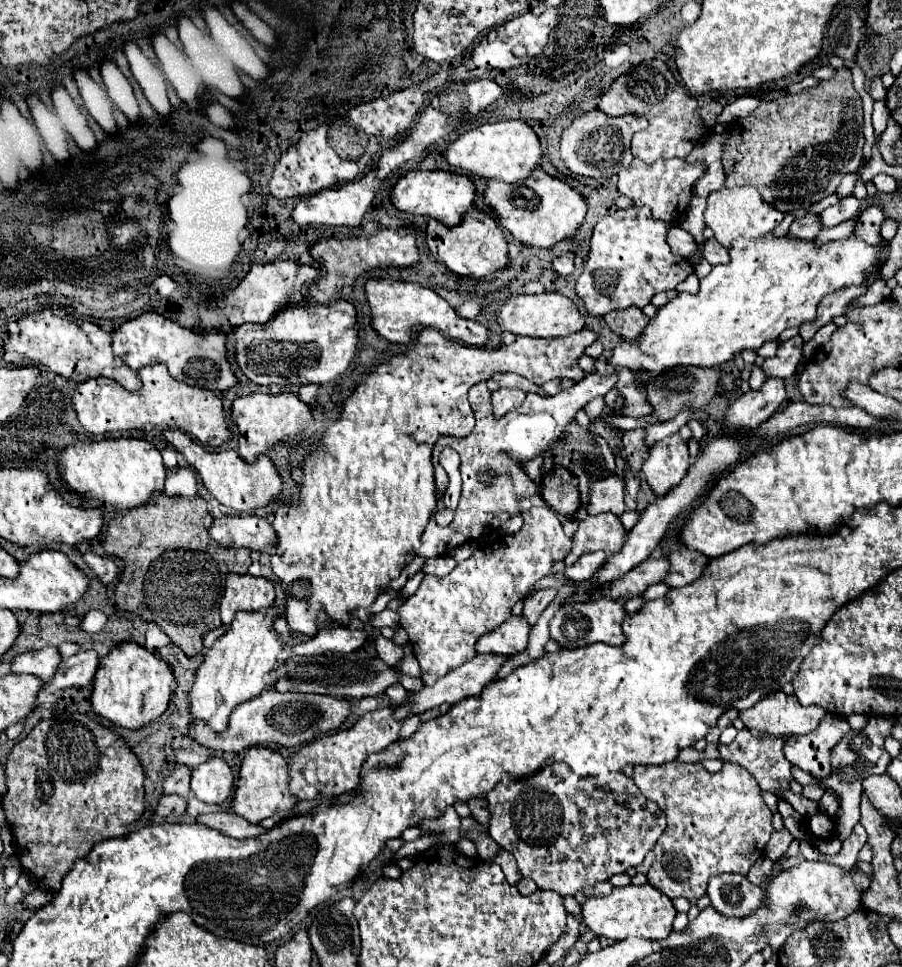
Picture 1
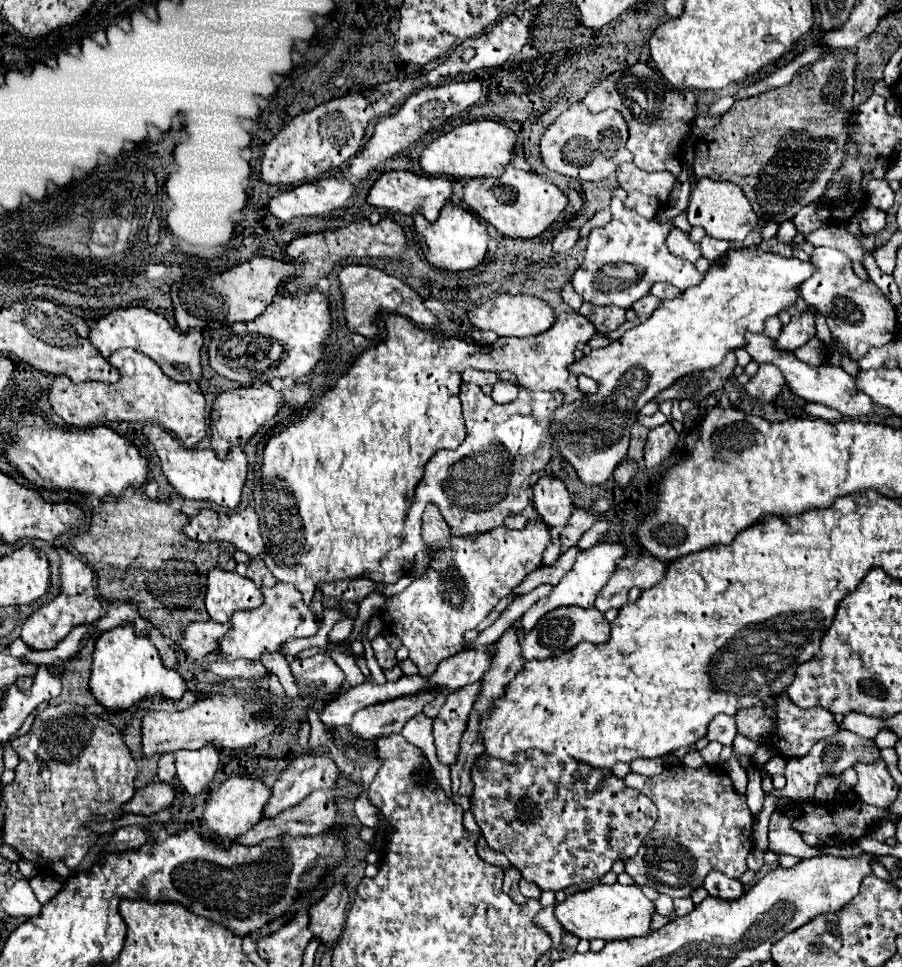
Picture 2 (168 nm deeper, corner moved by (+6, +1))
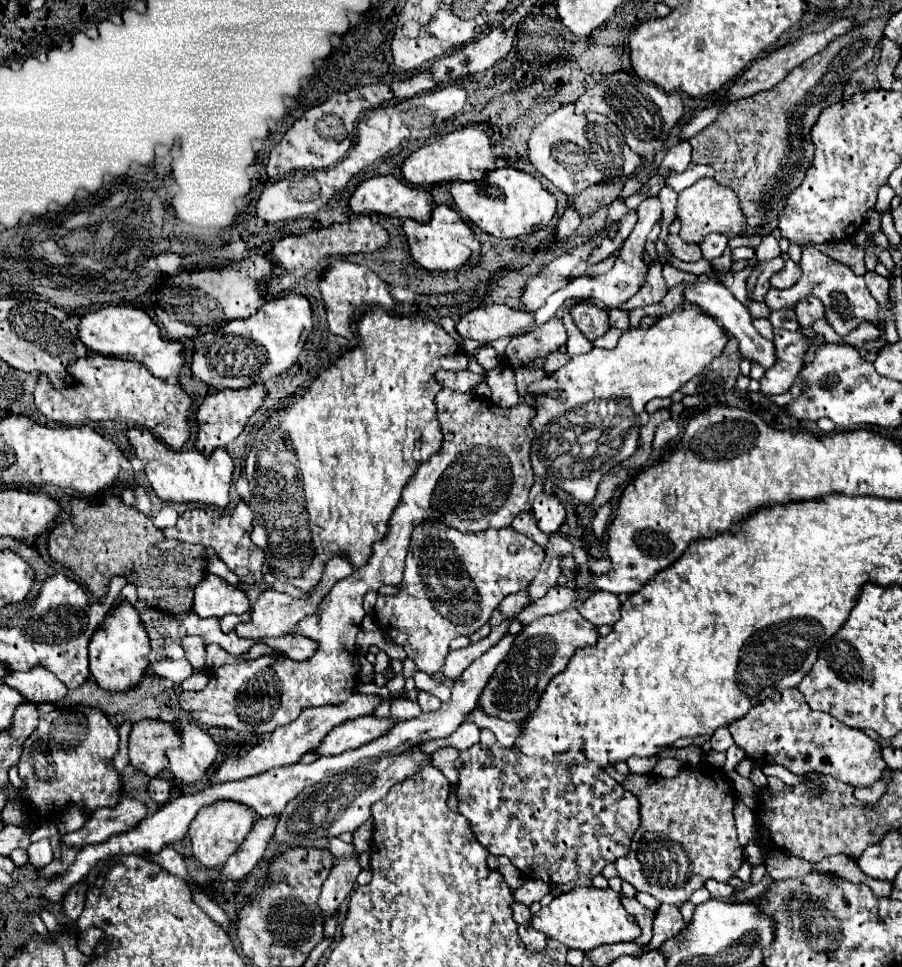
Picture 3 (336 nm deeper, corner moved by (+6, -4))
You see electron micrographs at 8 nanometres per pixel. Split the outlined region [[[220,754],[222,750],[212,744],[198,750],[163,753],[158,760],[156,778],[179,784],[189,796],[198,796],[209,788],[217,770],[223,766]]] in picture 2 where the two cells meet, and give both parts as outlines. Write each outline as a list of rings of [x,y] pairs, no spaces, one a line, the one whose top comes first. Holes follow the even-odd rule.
[[[206,744],[198,750],[183,749],[175,753],[176,784],[189,796],[198,796],[209,788],[214,776],[223,766],[220,762],[222,750],[212,744]]]
[[[163,753],[160,755],[157,764],[156,778],[162,782],[176,784],[176,759],[175,753]]]

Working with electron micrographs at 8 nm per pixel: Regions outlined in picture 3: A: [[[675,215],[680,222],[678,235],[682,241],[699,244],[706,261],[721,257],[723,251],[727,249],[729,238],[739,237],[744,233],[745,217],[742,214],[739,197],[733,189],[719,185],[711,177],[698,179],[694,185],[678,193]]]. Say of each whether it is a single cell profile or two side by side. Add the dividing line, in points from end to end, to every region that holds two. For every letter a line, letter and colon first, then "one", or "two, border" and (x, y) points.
A: two, border (728, 238), (722, 232), (711, 231), (702, 238), (699, 244)

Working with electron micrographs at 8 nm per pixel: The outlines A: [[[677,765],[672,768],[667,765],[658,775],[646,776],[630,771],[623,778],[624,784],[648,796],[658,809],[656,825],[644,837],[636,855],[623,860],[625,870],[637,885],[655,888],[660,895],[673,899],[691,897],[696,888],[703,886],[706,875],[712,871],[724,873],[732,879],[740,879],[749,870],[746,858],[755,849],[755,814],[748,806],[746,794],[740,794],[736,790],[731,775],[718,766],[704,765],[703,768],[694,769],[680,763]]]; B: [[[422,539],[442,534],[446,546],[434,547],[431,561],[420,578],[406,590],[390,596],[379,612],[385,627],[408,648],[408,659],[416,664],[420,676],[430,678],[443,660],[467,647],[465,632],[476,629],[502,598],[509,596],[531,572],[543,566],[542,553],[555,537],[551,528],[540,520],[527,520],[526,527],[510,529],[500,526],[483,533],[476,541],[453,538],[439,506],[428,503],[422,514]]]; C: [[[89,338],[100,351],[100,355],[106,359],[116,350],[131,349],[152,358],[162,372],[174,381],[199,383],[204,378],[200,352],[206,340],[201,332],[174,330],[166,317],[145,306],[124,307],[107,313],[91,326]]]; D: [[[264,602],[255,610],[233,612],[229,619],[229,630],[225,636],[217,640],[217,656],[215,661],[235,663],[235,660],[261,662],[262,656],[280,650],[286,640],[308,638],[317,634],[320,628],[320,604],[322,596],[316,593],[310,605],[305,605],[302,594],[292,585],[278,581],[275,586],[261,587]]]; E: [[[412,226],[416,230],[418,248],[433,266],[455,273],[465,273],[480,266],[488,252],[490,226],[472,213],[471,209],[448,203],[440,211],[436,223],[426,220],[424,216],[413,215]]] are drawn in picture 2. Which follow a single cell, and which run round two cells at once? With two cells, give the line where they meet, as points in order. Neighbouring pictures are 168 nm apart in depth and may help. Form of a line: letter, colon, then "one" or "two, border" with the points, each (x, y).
A: one
B: one
C: one
D: one
E: one

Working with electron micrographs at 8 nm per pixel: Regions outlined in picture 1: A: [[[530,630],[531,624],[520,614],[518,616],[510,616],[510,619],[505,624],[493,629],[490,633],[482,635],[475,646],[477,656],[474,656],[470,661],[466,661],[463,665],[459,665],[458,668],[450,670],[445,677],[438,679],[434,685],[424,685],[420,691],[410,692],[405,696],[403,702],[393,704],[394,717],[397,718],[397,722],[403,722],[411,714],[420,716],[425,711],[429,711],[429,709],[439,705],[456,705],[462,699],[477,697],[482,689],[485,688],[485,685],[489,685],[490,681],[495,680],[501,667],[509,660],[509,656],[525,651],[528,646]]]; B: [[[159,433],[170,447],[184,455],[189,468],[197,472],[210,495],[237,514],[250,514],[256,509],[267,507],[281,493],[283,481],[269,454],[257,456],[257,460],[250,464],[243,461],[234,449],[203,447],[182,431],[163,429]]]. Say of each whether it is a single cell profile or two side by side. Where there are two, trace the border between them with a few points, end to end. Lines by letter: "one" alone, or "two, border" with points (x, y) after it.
A: two, border (477, 654), (497, 653), (508, 656)
B: one

